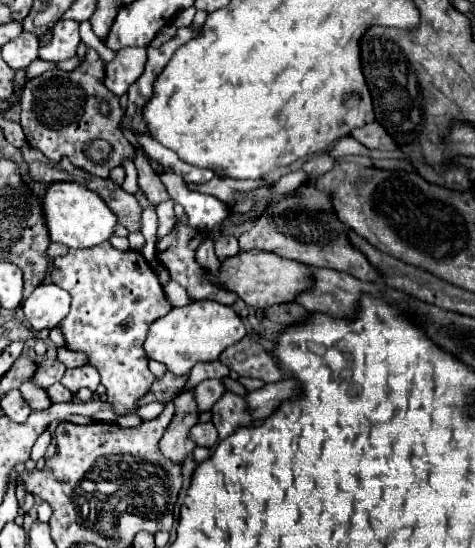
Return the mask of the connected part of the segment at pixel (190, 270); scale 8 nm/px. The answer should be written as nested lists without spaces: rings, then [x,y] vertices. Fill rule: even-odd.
[[[184,216],[170,234],[166,234],[166,236],[162,236],[162,238],[156,240],[158,260],[166,266],[166,270],[170,272],[170,278],[172,278],[174,282],[178,282],[182,288],[186,288],[190,300],[216,300],[216,302],[220,302],[220,304],[232,306],[232,304],[236,302],[236,298],[238,298],[234,292],[230,292],[230,290],[220,290],[218,286],[212,286],[212,284],[208,284],[208,282],[202,278],[204,268],[196,262],[194,252],[196,252],[200,240],[202,240],[204,236],[206,236],[206,232],[188,228],[188,226],[186,226],[186,216]]]

